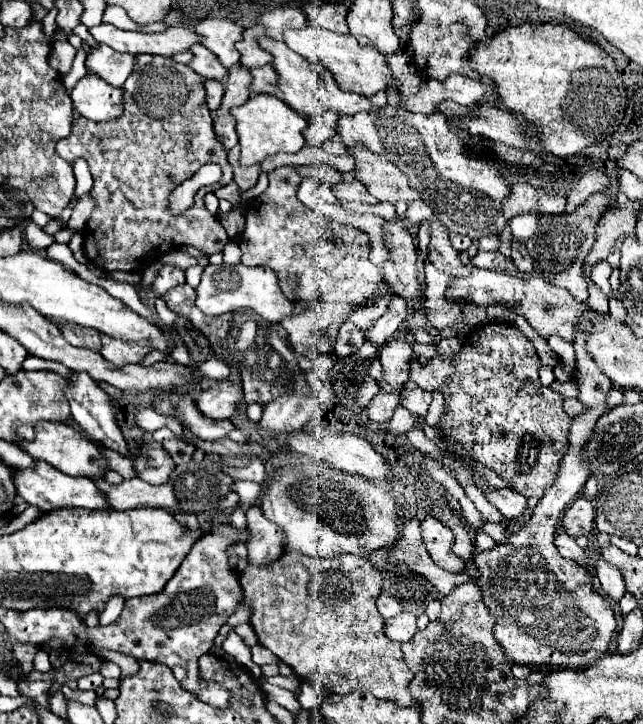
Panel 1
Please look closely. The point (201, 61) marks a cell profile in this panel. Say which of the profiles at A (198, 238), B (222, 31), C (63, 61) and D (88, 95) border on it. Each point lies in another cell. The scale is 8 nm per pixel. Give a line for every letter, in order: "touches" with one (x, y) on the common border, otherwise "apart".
A: touches (196, 72)
B: touches (215, 55)
C: apart
D: apart

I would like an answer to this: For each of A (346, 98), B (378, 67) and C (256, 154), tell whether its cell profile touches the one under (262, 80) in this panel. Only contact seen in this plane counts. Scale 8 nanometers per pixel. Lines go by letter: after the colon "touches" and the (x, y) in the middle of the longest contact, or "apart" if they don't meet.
A: touches (278, 78)
B: apart
C: touches (266, 93)

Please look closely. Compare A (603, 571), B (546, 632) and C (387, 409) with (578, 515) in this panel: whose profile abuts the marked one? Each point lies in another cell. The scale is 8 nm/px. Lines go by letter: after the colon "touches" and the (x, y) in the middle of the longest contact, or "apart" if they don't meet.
A: apart
B: touches (567, 508)
C: apart

